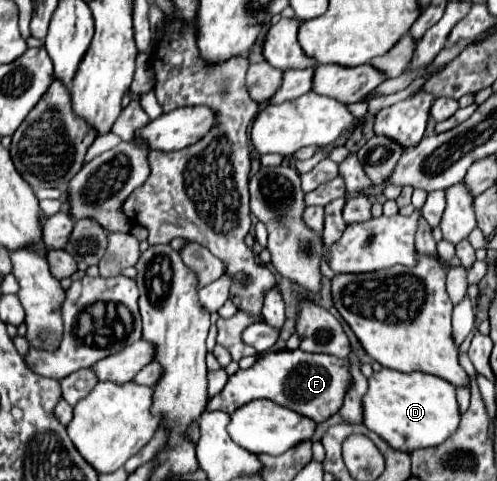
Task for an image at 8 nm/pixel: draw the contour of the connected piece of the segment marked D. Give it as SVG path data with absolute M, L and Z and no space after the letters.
M385 367L369 377L369 391L363 395L361 423L395 451L409 453L423 447L435 447L455 433L459 419L455 387L445 379L421 371L401 373Z

